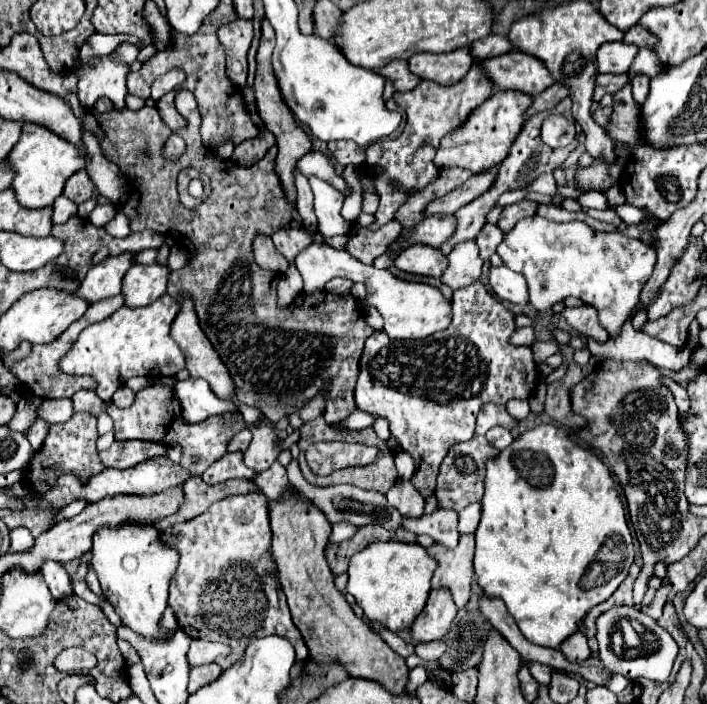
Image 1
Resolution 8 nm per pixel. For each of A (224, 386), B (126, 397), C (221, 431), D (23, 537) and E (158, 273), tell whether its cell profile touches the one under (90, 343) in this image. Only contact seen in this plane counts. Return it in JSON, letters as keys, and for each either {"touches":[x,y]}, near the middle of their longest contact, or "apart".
{"A":{"touches":[172,337]},"B":{"touches":[116,390]},"C":{"touches":[102,399]},"D":"apart","E":{"touches":[146,304]}}

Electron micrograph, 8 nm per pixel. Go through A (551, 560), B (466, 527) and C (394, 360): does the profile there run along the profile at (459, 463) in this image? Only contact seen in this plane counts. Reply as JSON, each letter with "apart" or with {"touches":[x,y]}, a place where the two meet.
{"A":{"touches":[485,474]},"B":{"touches":[468,504]},"C":{"touches":[444,458]}}

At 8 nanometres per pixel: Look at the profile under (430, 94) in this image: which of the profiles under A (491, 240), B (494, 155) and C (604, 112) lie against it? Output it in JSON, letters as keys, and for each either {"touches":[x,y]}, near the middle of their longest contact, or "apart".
{"A":"apart","B":{"touches":[458,126]},"C":"apart"}

